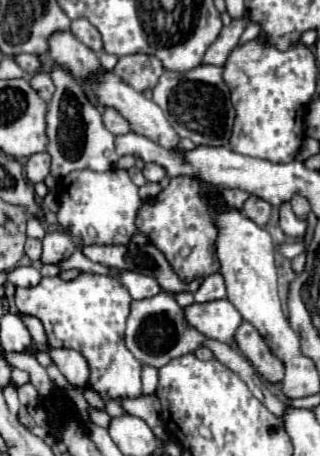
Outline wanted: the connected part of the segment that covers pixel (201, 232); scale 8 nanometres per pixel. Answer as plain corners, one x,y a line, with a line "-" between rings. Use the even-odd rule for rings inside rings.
177,176
171,178
171,184
155,198
145,200
135,218
137,234
147,236
149,242
165,254
175,272
185,280
219,272
219,260
215,256
215,236
219,234
219,230
215,228
211,204
203,200
203,192
215,192
223,206
235,210
241,210
243,202
249,198
249,194
243,190
217,190
215,186
205,184
197,178

